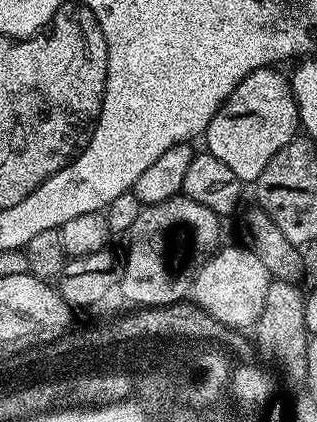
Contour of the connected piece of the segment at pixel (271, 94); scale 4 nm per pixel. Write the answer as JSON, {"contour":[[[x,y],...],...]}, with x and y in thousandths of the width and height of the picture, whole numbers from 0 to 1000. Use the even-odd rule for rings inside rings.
{"contour":[[[826,159],[785,173],[785,182],[722,220],[697,258],[685,258],[647,313],[650,355],[685,372],[685,382],[710,382],[773,438],[801,436],[823,410],[836,410],[836,391],[849,391],[868,365],[899,353],[899,344],[912,344],[950,310],[943,244],[918,209],[918,190],[880,168],[890,166]]]}

